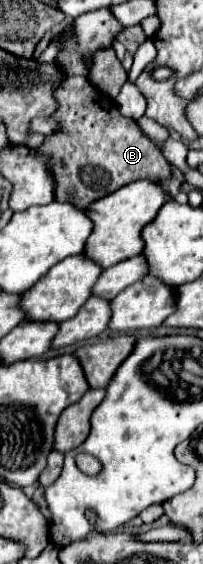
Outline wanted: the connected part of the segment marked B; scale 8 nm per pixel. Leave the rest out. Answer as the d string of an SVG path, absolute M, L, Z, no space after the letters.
M73 76L55 88L57 110L53 120L63 132L55 130L45 136L45 142L35 150L41 156L51 156L49 170L55 182L55 200L71 202L85 210L91 202L119 190L133 180L167 182L173 172L161 150L151 144L141 132L133 118L119 112L115 100L97 90L87 78Z

